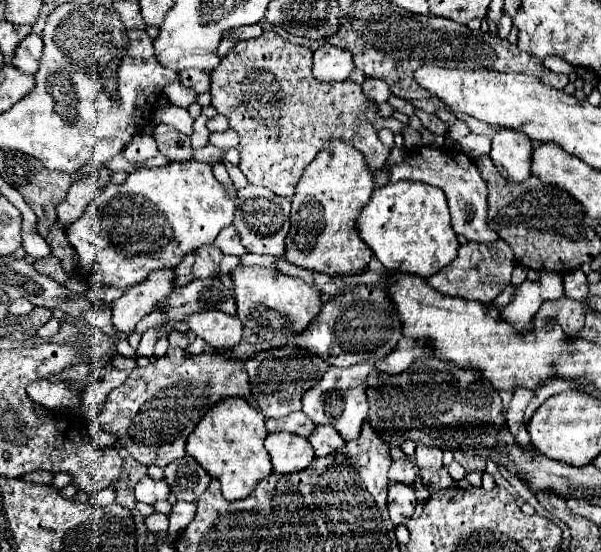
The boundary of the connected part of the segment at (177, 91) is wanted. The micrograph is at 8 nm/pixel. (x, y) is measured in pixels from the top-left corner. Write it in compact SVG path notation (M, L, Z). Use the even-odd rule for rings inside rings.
M177 78L175 82L165 84L163 94L167 94L167 96L169 96L169 100L171 100L175 106L181 106L181 108L187 108L187 106L189 106L189 104L193 104L193 102L195 102L195 98L197 98L197 94L195 94L191 88L183 86L179 78Z

